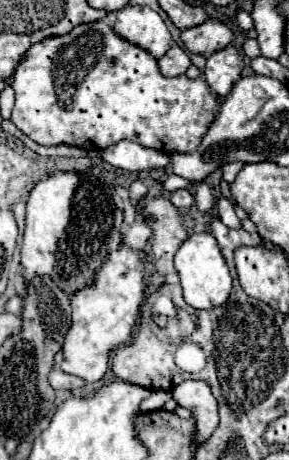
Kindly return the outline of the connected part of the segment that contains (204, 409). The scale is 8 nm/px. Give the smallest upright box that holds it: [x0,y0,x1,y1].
[173,380,219,444]

